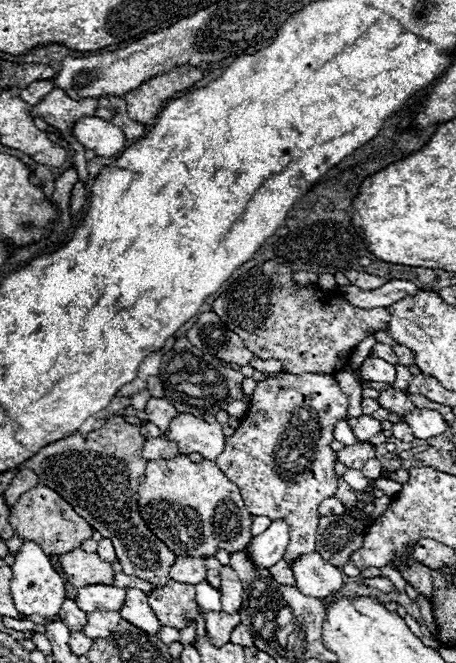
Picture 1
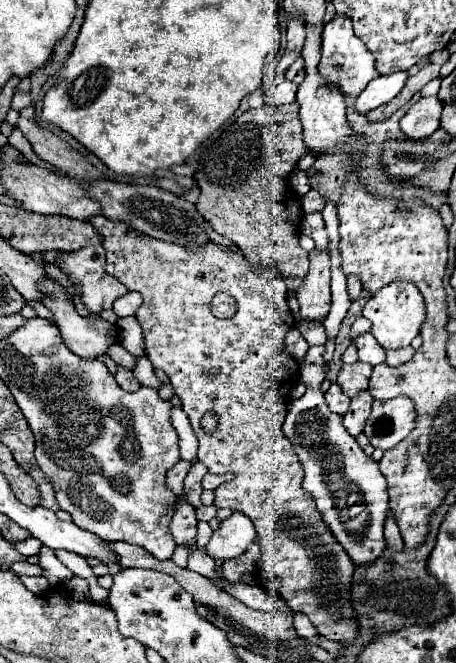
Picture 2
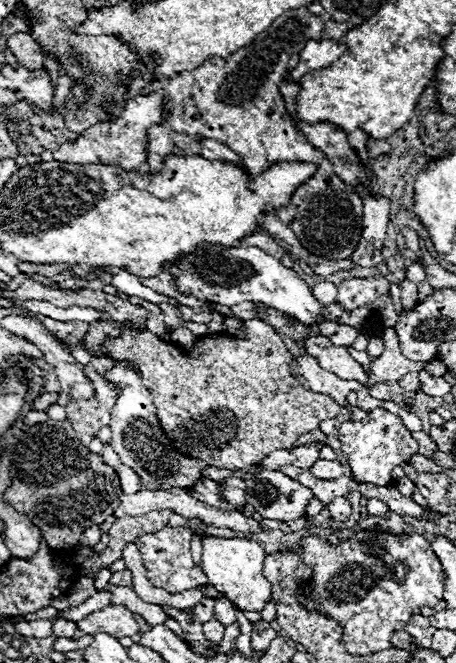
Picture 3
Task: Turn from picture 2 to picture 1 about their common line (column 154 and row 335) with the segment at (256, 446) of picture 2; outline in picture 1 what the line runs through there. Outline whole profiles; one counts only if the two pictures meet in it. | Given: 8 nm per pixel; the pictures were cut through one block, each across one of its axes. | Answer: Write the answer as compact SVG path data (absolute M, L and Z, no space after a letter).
M272 260L258 264L214 300L212 312L240 336L244 346L258 358L280 360L284 372L336 374L348 364L352 350L368 334L388 326L390 314L384 308L356 308L338 290L298 286L292 274L288 266Z

